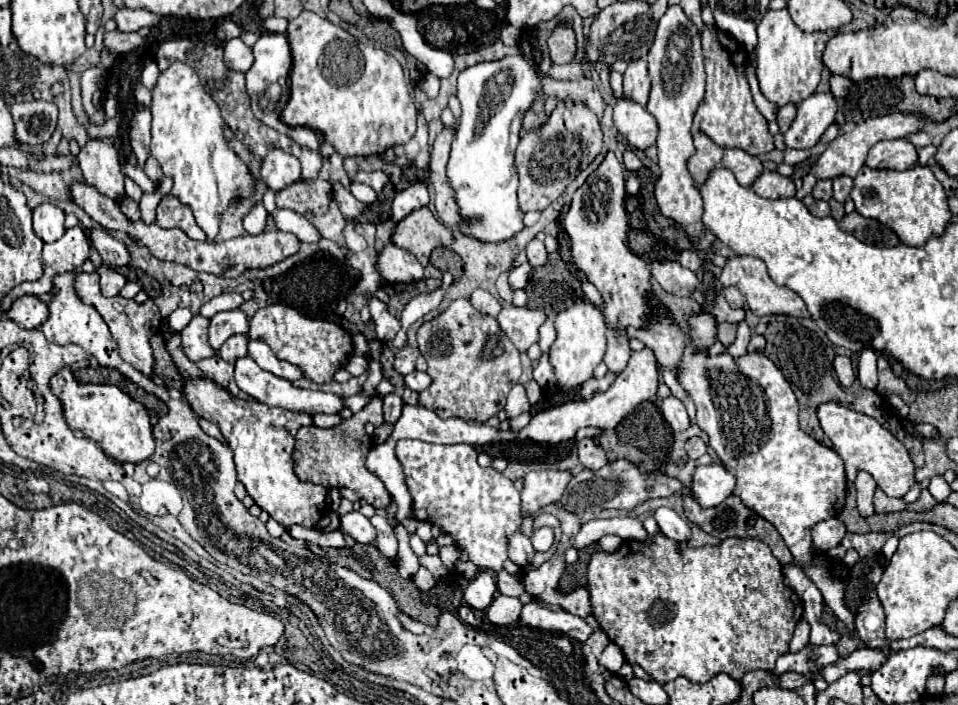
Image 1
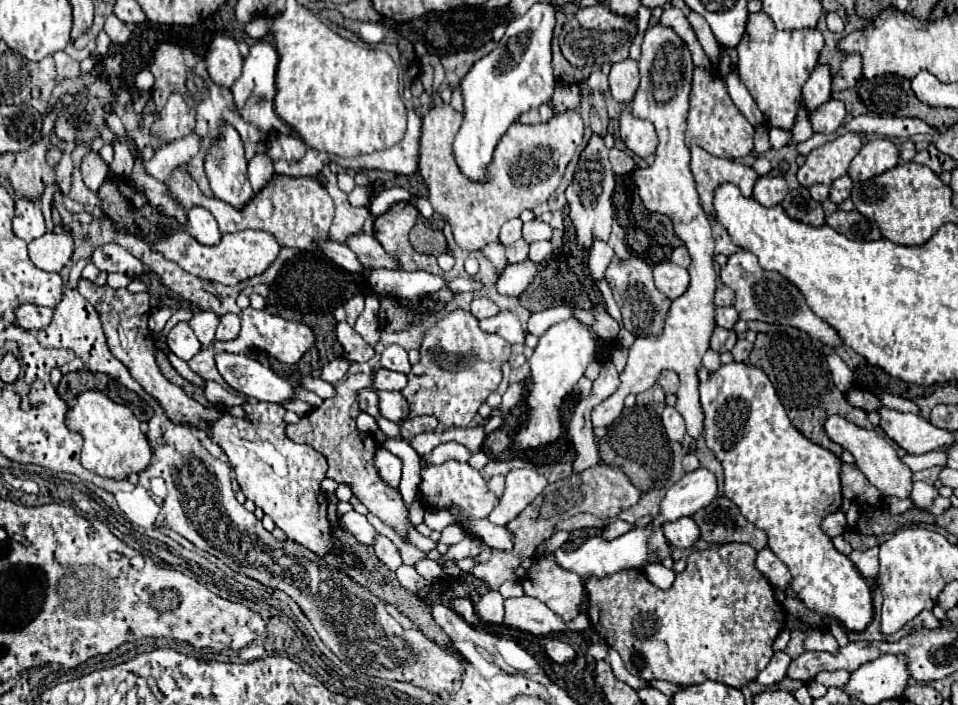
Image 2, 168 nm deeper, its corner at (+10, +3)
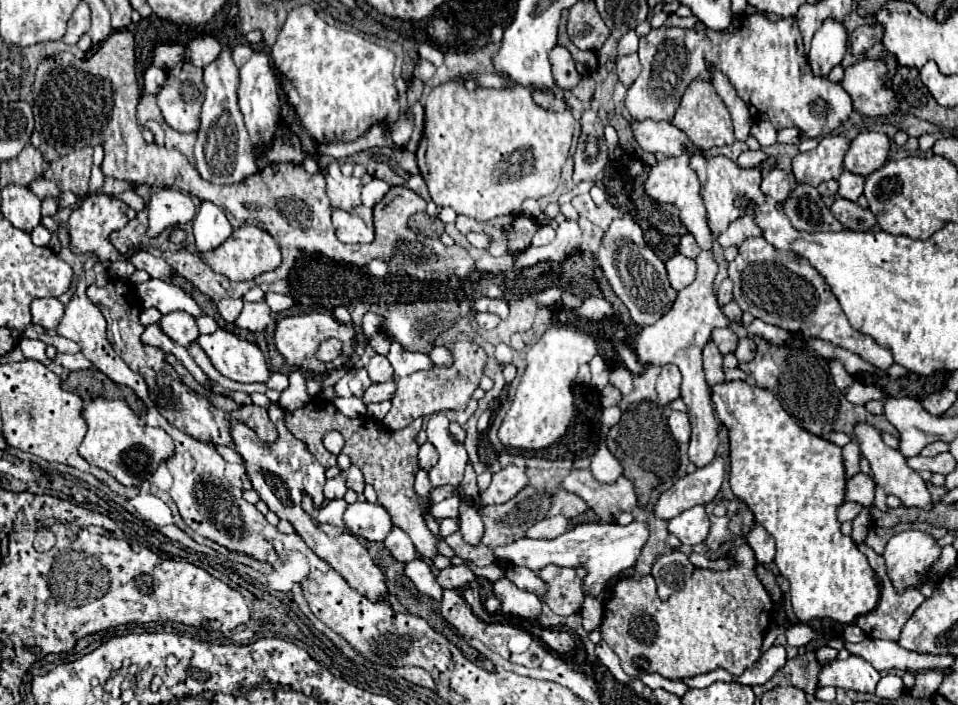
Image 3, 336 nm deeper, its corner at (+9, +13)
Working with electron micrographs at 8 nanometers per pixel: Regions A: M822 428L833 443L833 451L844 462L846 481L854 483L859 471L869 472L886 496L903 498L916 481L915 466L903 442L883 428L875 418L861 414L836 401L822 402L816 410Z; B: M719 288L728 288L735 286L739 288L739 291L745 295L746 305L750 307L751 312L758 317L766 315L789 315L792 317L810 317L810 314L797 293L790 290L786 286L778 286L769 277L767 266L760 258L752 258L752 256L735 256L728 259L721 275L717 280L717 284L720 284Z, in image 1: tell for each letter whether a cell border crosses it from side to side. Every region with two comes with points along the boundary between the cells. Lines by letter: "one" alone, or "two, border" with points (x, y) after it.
A: one
B: one

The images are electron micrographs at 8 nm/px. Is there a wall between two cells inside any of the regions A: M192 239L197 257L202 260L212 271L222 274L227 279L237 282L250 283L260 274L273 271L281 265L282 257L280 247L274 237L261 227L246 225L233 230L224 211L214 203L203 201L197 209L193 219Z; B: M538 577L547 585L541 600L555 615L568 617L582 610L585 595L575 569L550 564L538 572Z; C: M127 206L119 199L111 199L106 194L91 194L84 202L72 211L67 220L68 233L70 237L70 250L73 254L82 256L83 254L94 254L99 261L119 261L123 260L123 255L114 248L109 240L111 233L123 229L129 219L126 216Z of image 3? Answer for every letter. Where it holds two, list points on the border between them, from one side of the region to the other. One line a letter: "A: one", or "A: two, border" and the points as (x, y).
A: two, border (232, 229), (225, 240), (212, 250), (196, 252)
B: one
C: one

